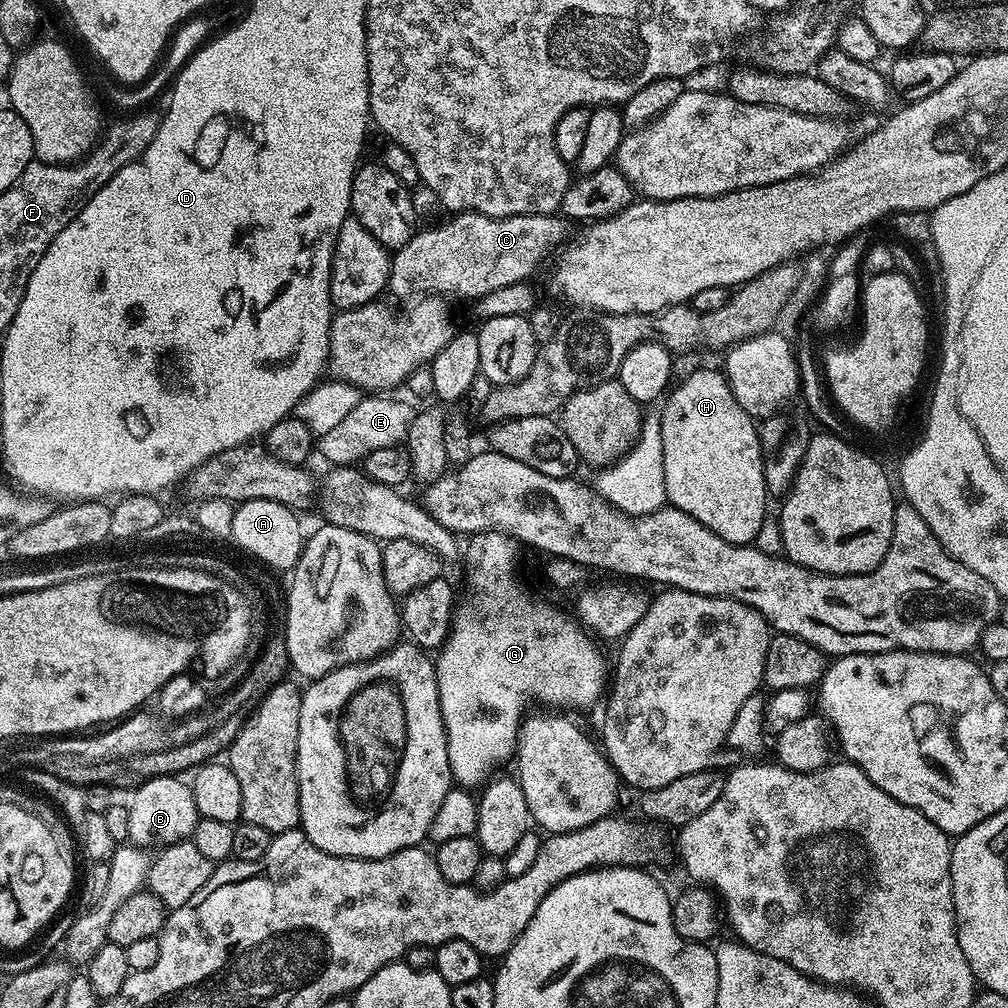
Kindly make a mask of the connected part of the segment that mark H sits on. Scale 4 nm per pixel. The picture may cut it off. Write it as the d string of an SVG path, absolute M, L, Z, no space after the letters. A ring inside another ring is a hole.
M704 368L701 372L690 373L678 384L667 393L663 401L664 408L660 412L660 459L666 482L667 503L690 514L726 542L751 545L762 522L769 515L770 499L762 470L757 421L746 414L742 406L738 406L738 398L734 398L723 371L711 372Z

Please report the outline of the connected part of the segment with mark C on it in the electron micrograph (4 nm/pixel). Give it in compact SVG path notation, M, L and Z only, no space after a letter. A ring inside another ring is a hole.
M458 212L448 219L452 220L437 228L417 231L406 246L395 249L392 273L388 275L389 293L461 296L465 302L471 302L501 286L525 283L527 276L564 238L565 221L556 214L483 216L480 212Z

